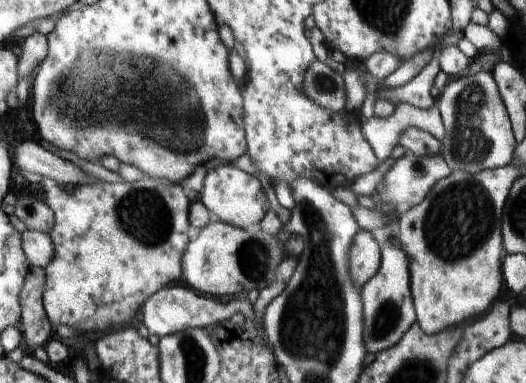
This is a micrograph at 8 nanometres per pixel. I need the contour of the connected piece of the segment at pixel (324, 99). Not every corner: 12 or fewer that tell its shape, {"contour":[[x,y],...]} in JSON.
{"contour":[[314,61],[301,91],[339,113],[347,105],[342,74]]}

